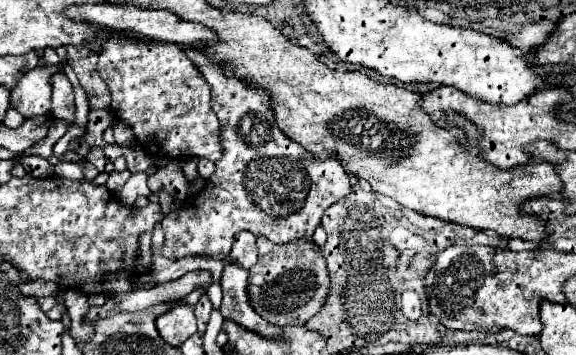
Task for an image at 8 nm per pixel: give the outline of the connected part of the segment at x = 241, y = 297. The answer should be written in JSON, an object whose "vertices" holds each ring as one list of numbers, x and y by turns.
{"vertices":[[224,259,224,273,222,273,224,299,220,307,222,317,240,323,244,329,260,333,266,339,282,339,282,327,270,325,250,307,246,281,248,281,248,271,242,269,236,261]]}

